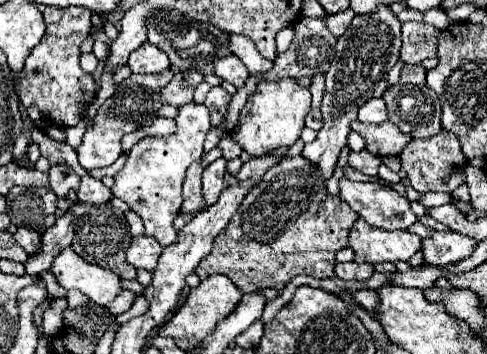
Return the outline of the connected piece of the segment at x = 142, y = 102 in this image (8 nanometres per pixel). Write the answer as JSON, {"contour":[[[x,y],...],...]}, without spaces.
{"contour":[[[169,68],[161,74],[145,74],[145,76],[131,74],[121,84],[117,84],[115,94],[111,98],[107,98],[103,102],[103,106],[97,110],[93,122],[87,126],[87,130],[83,134],[83,142],[81,142],[79,150],[75,150],[79,164],[85,170],[111,166],[123,152],[121,150],[121,138],[129,132],[135,132],[143,126],[153,124],[155,104],[159,104],[159,88],[163,88],[163,84],[169,84],[171,78],[173,78],[173,70]]]}

